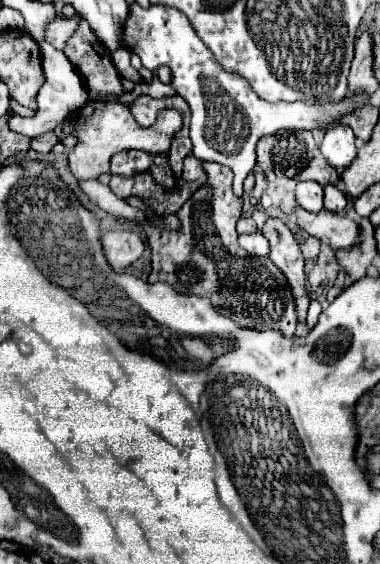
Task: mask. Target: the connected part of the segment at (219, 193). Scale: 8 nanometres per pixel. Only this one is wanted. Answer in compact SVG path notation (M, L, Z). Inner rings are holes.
M204 163L204 171L208 175L206 187L194 191L194 195L176 213L182 223L178 231L160 229L148 221L114 219L118 223L134 223L146 231L152 249L150 283L166 281L180 293L208 297L220 315L230 317L242 327L258 331L276 329L286 337L292 337L298 325L298 315L284 273L268 257L252 257L238 245L236 221L242 215L242 197L236 197L232 191L232 171L218 163Z

